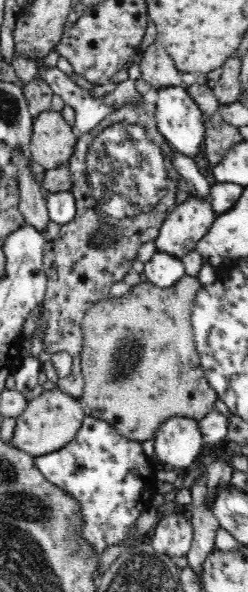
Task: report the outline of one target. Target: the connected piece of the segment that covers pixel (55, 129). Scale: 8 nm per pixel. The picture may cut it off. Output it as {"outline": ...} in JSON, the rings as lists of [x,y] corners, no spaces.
{"outline":[[[59,109],[43,111],[33,119],[30,157],[44,171],[68,166],[77,138]]]}

